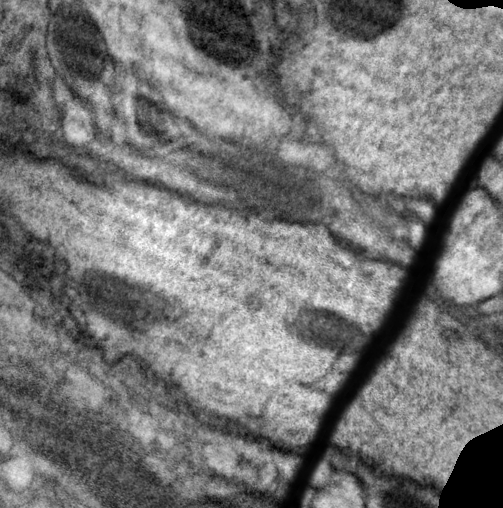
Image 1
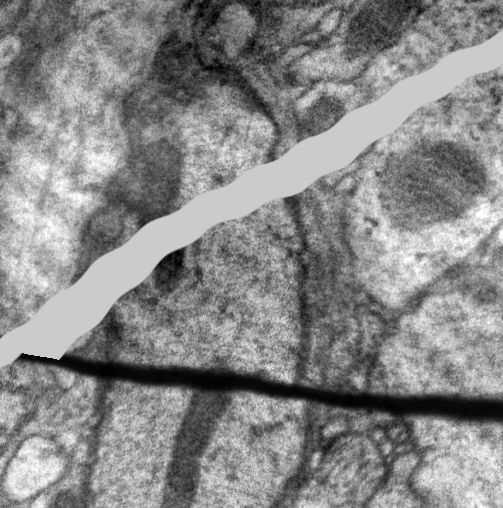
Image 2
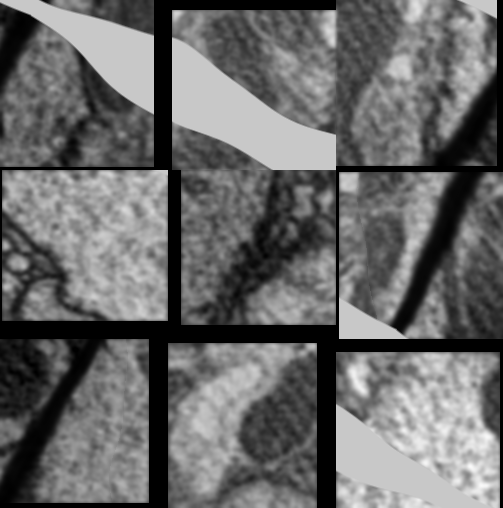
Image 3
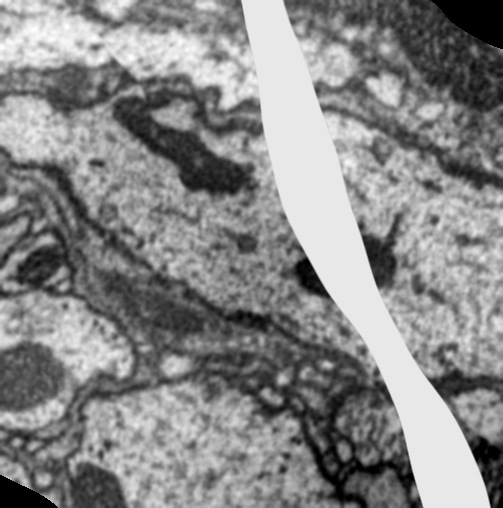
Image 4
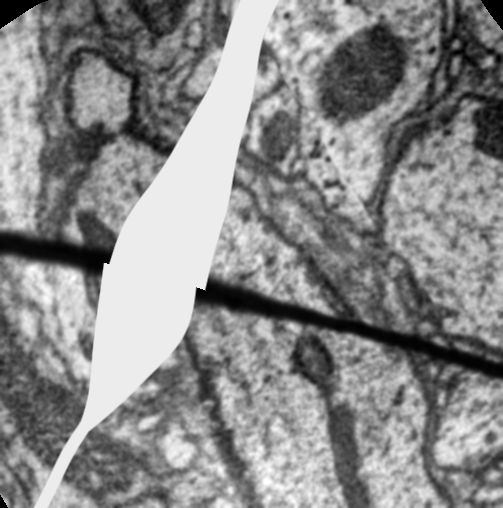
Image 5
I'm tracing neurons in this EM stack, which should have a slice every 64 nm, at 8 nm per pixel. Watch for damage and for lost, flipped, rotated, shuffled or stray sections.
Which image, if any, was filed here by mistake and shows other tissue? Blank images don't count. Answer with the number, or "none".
none

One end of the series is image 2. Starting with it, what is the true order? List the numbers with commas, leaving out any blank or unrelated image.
2, 5, 4, 1, 3

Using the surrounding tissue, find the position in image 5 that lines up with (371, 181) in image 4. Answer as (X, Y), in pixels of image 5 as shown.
(242, 352)

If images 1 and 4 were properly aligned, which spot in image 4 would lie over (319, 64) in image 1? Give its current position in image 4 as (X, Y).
(102, 424)

